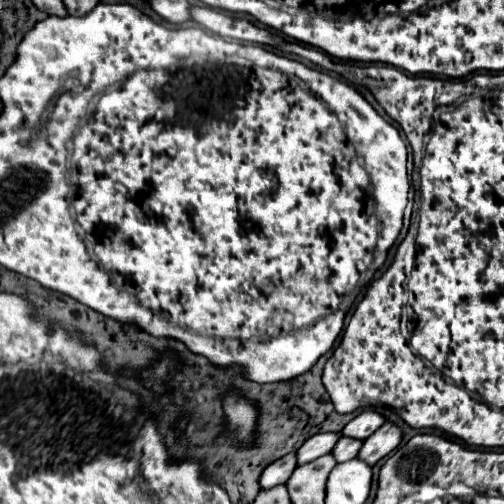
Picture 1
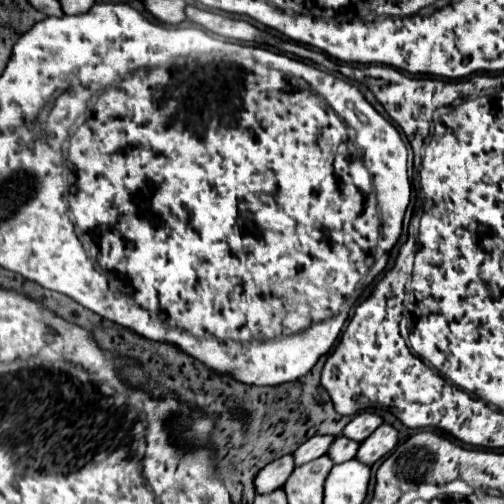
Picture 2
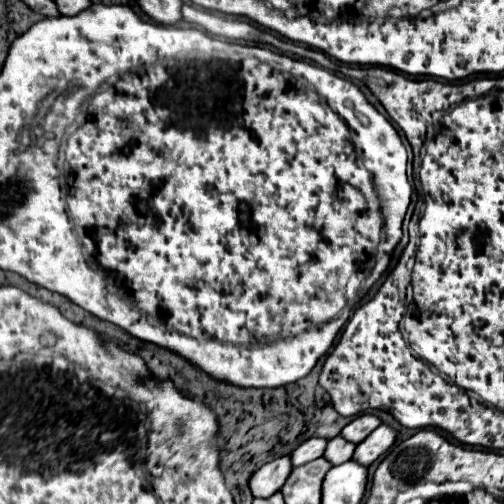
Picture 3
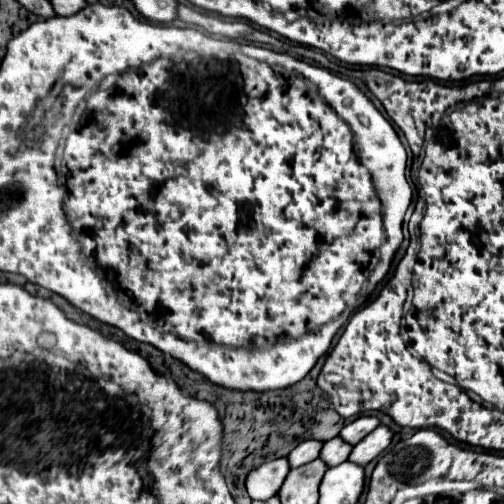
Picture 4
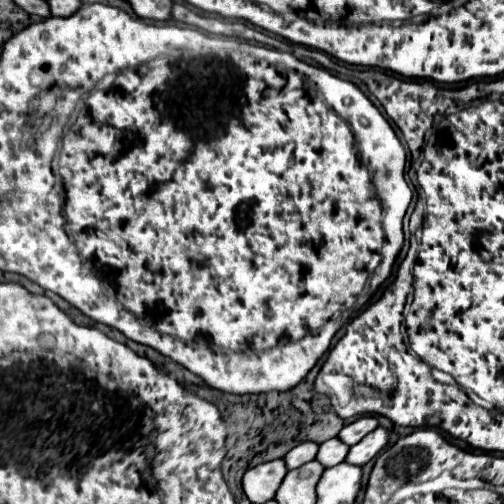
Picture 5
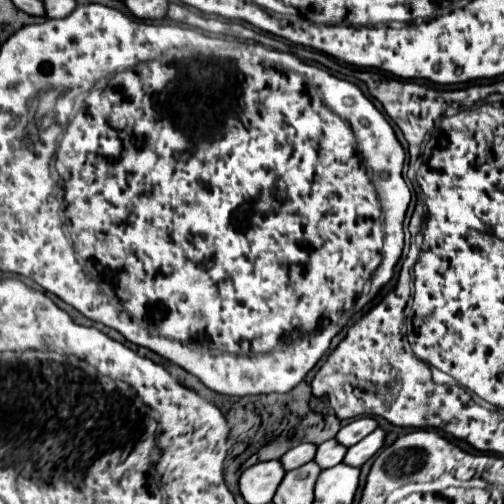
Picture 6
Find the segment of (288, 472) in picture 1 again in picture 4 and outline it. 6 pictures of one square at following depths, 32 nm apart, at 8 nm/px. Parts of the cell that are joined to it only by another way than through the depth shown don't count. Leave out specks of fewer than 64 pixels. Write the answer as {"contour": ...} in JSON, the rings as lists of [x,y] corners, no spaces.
{"contour":[[[286,458],[264,462],[262,466],[254,468],[246,476],[248,496],[252,500],[268,500],[268,498],[276,496],[276,492],[282,486],[288,472],[290,472],[290,468],[288,468]]]}

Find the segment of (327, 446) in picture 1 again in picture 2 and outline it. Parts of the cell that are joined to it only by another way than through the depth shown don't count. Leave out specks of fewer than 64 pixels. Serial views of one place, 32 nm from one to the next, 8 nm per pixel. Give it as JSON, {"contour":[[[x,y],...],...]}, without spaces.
{"contour":[[[312,436],[304,444],[300,444],[296,448],[296,452],[292,454],[294,456],[294,464],[296,466],[302,466],[302,464],[306,464],[310,460],[316,460],[316,458],[324,456],[326,450],[330,448],[332,440],[334,440],[334,436]]]}

